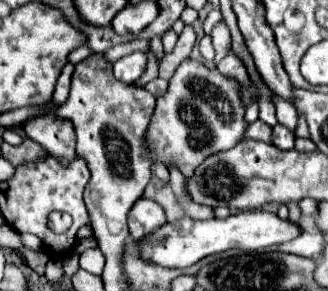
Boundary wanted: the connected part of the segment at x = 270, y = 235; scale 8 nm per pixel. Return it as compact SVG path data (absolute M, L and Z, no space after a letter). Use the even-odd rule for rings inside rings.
M249 210L231 214L223 220L193 220L193 218L179 218L175 222L163 224L155 232L141 238L141 260L149 264L157 264L163 268L189 268L199 260L237 248L237 250L261 250L279 242L287 242L299 234L299 228L289 222L281 220L273 212L265 210Z

